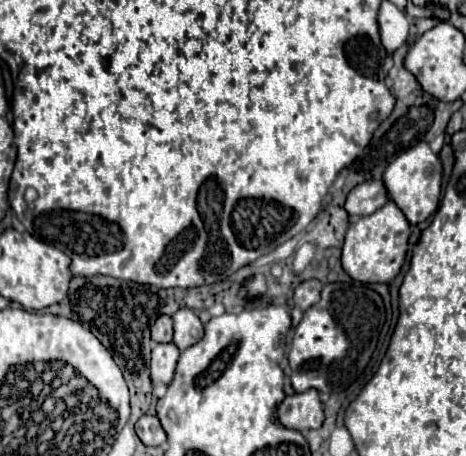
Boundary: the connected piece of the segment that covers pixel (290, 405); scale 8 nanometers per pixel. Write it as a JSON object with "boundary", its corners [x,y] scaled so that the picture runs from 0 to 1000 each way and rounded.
{"boundary":[[[665,853],[657,862],[631,862],[614,871],[597,893],[597,923],[635,945],[682,941],[695,923],[691,884],[682,875],[682,857]]]}

